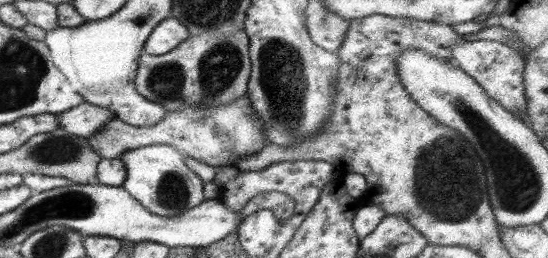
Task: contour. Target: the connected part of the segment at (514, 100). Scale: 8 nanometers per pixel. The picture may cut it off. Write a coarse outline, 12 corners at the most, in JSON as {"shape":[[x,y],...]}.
{"shape":[[490,40],[453,41],[449,54],[489,99],[527,114],[524,57]]}

